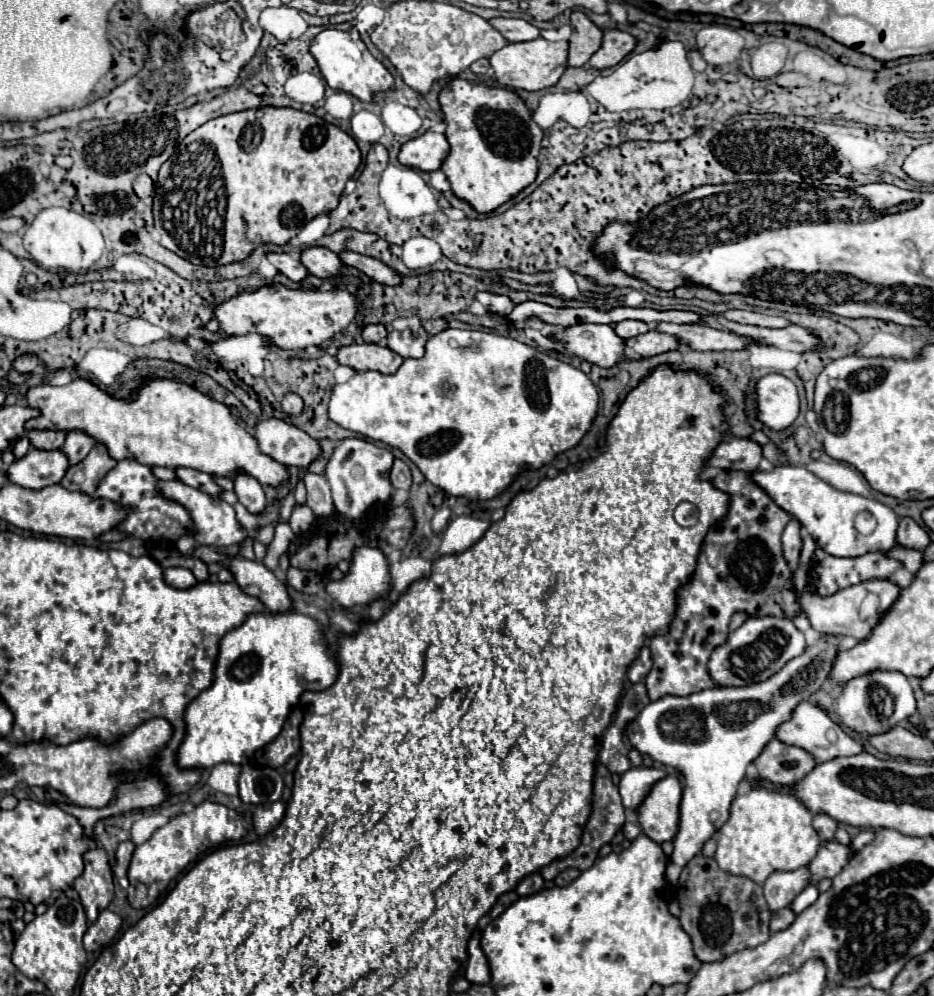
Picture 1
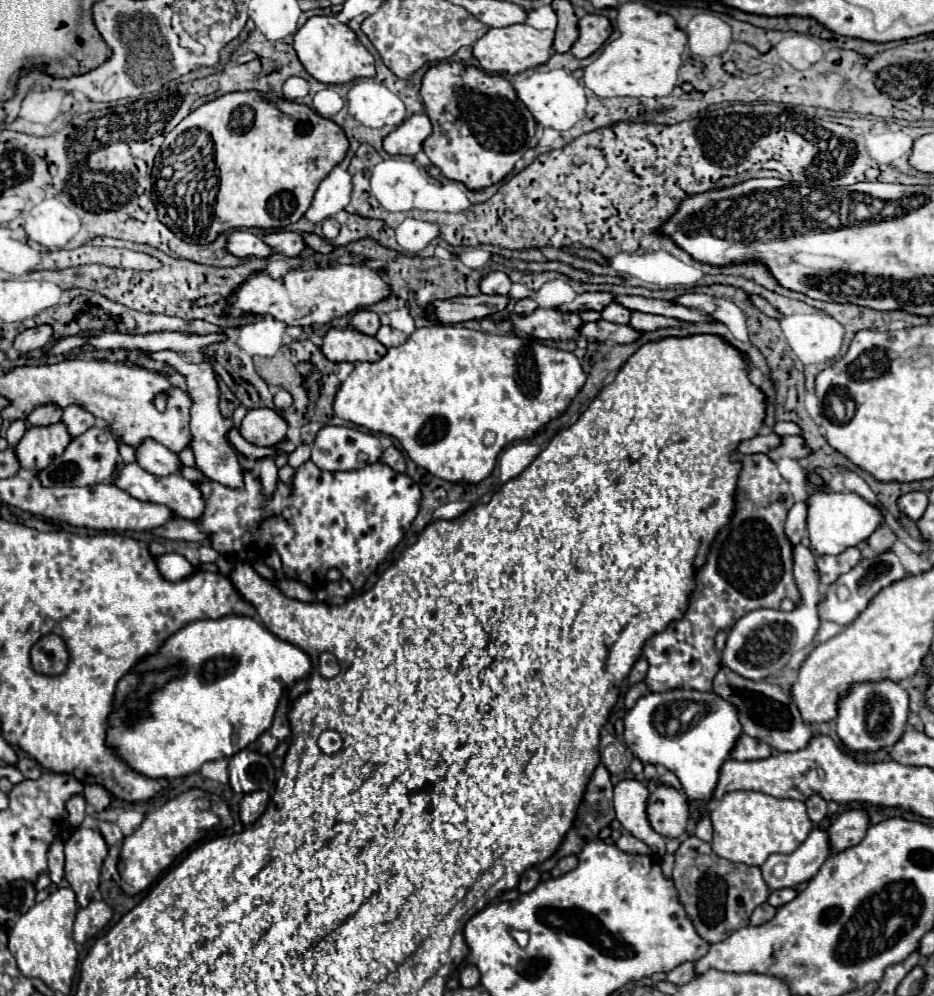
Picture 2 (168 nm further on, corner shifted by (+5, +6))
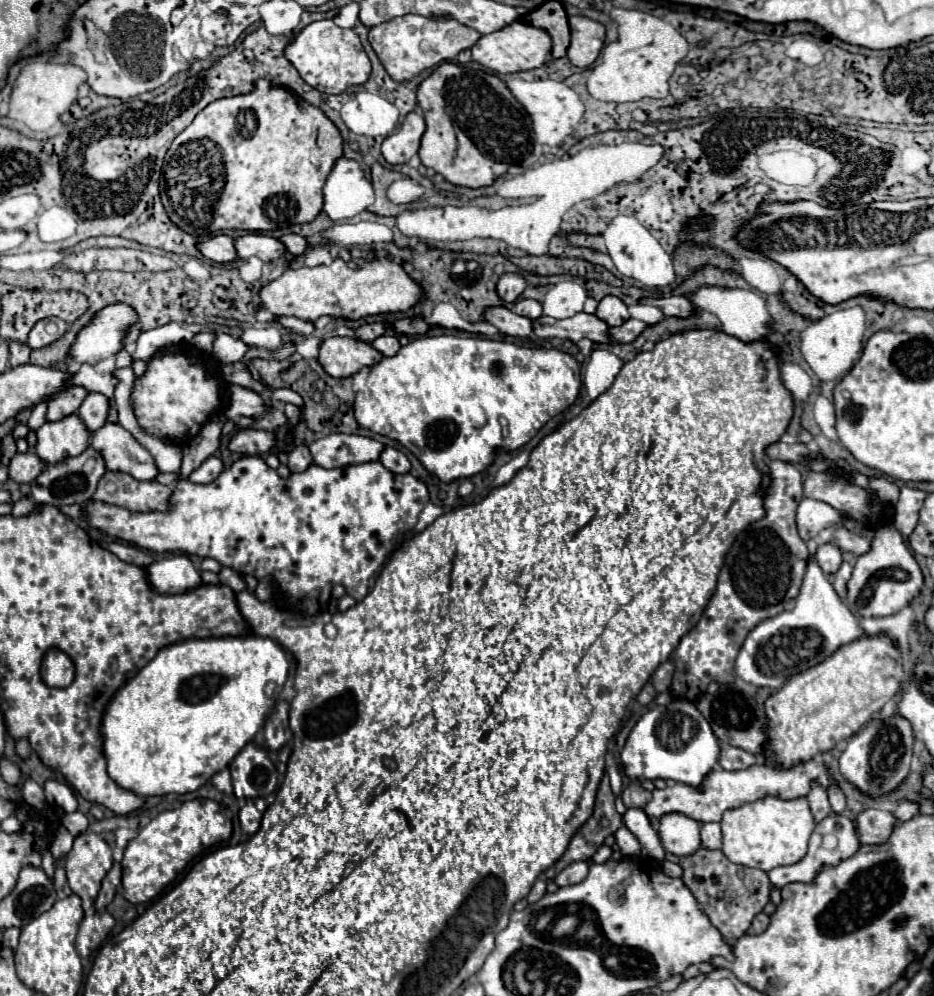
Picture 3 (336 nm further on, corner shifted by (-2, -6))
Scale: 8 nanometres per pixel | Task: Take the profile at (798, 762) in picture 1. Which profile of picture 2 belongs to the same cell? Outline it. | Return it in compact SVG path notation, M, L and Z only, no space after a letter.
M741 735L735 749L731 751L731 757L737 761L757 761L771 755L775 755L775 751L769 747L769 743L761 743L761 739L753 739L749 735Z

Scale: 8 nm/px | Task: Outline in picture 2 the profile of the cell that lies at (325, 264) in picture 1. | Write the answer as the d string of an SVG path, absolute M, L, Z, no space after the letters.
M289 231L271 233L271 235L265 235L263 241L271 245L275 253L281 253L287 257L299 257L305 251L305 239L299 233L289 233Z

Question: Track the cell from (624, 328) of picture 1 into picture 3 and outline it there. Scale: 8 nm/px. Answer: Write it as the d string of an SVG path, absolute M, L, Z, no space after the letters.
M612 295L604 297L604 299L598 303L596 317L602 319L602 321L604 321L606 325L610 325L610 327L620 325L620 323L624 323L626 319L630 319L624 301L618 299L618 297L612 297Z

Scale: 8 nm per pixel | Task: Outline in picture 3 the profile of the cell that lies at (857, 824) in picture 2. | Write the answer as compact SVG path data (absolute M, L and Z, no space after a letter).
M866 809L856 817L860 841L868 845L878 845L886 843L888 837L892 835L892 829L896 825L896 817L890 811L882 809Z

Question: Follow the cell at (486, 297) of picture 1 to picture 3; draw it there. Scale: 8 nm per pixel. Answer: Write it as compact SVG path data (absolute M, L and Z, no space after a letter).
M504 273L498 281L498 295L506 301L506 303L514 303L522 291L526 289L526 281L520 273Z

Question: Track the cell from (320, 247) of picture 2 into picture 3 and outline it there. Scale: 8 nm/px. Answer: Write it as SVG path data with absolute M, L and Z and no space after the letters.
M286 233L286 235L280 237L280 241L284 243L286 251L292 253L292 255L302 255L306 251L306 247L308 247L308 241L304 237L296 235L296 233Z

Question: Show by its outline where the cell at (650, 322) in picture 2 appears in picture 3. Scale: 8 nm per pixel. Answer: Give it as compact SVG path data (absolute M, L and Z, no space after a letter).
M628 319L628 321L624 321L624 323L618 325L618 327L608 327L608 335L612 337L612 341L630 343L630 341L634 341L646 327L648 327L648 325L642 323L642 321Z

